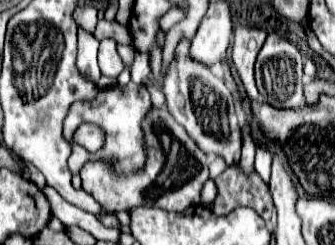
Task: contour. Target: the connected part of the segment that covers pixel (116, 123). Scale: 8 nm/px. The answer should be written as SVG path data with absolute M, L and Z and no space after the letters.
M129 82L125 88L121 86L113 86L109 90L101 90L99 96L93 102L75 102L65 118L65 138L73 138L75 130L83 124L83 122L91 122L95 126L99 126L105 132L105 144L101 150L97 150L95 154L91 154L89 150L85 150L79 144L73 144L73 152L69 158L69 168L73 174L79 174L81 166L89 160L117 160L117 168L121 172L133 172L139 170L139 166L145 162L145 154L143 154L143 134L141 134L141 118L149 112L151 100L149 100L149 92L147 88L135 86L133 82Z

